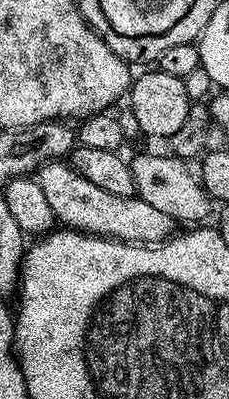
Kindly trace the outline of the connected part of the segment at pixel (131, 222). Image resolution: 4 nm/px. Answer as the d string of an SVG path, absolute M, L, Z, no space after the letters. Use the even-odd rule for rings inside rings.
M65 160L47 161L36 171L36 179L48 204L52 206L54 220L59 226L75 229L77 233L93 233L95 237L113 237L116 241L153 243L165 241L175 232L172 215L164 215L156 207L144 203L138 196L108 195L96 183L88 183L74 166Z

